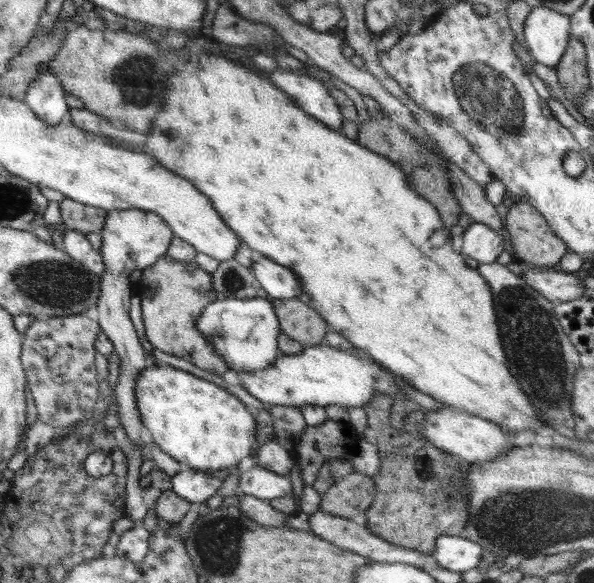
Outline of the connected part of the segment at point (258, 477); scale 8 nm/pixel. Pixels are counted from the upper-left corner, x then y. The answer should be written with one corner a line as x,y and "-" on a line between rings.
254,467
246,473
237,474
238,491
260,499
294,496
290,477
282,476
262,467

